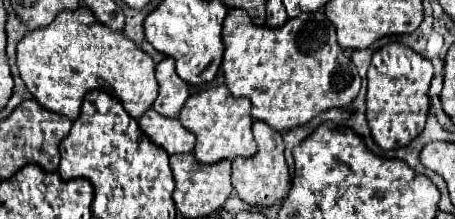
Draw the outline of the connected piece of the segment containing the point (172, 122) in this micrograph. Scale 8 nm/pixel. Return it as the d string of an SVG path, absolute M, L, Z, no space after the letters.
M148 109L138 119L138 125L156 145L164 147L164 151L168 155L192 153L194 151L196 137L194 137L194 133L188 133L188 129L184 129L178 119L162 117L154 109Z

